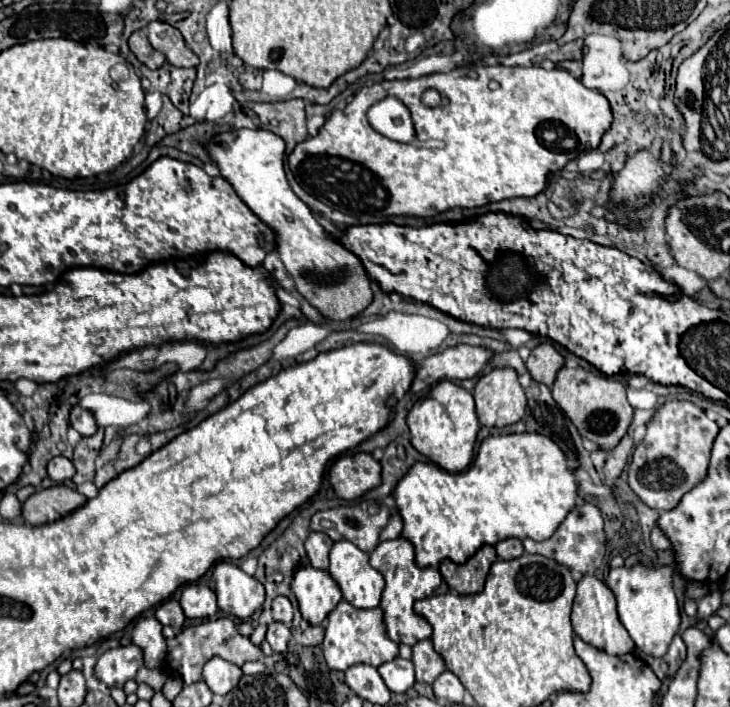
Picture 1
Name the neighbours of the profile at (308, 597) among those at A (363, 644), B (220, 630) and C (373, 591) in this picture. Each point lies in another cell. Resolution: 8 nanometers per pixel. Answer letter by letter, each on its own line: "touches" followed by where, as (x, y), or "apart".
A: touches (332, 610)
B: apart
C: touches (336, 582)

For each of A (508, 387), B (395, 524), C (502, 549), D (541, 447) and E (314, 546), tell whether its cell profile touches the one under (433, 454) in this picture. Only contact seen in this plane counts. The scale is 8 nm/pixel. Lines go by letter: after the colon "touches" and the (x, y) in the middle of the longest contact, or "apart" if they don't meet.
A: touches (474, 408)
B: apart
C: apart
D: touches (448, 470)
E: apart

